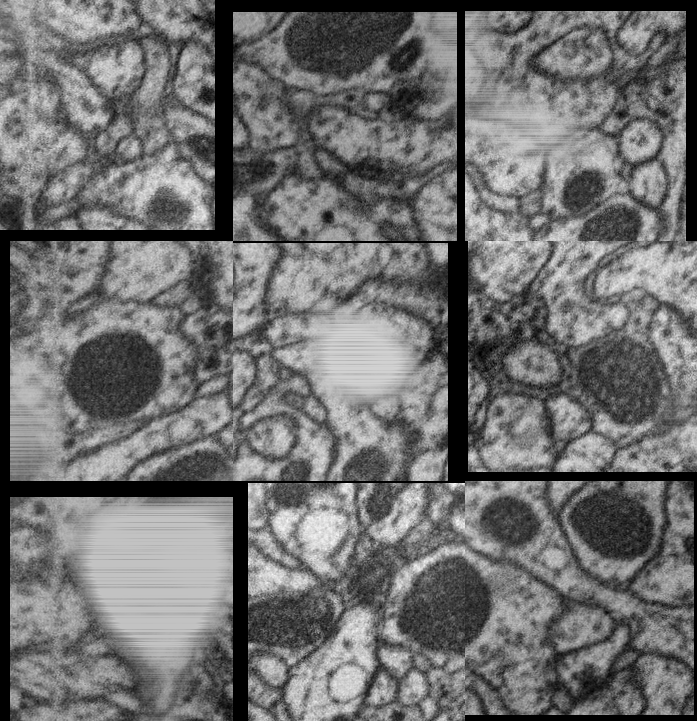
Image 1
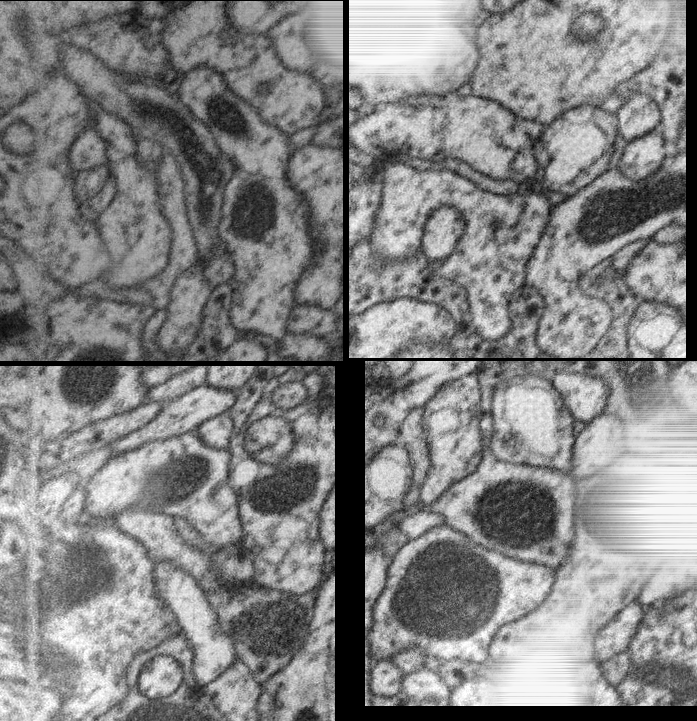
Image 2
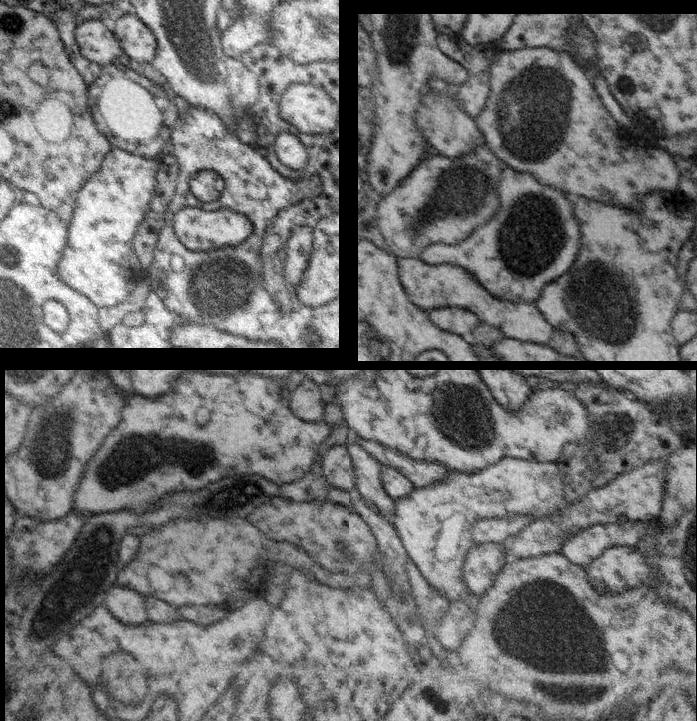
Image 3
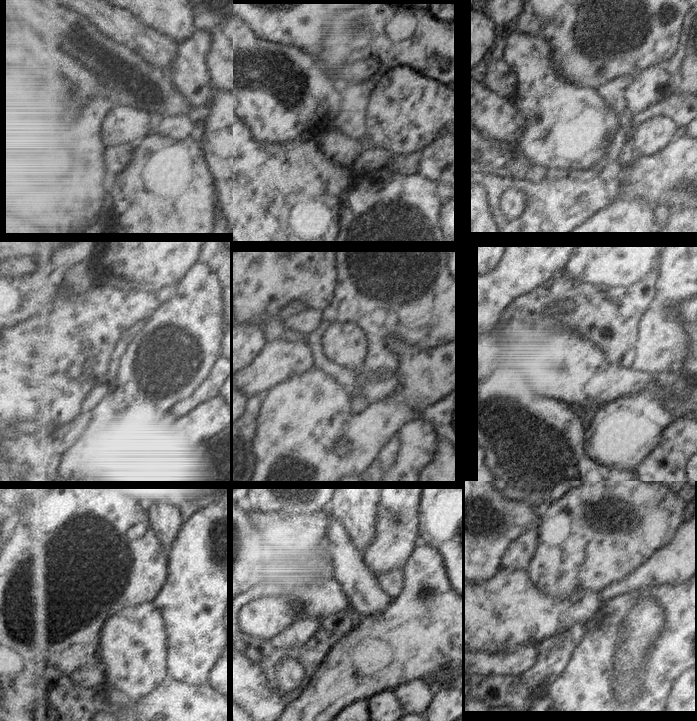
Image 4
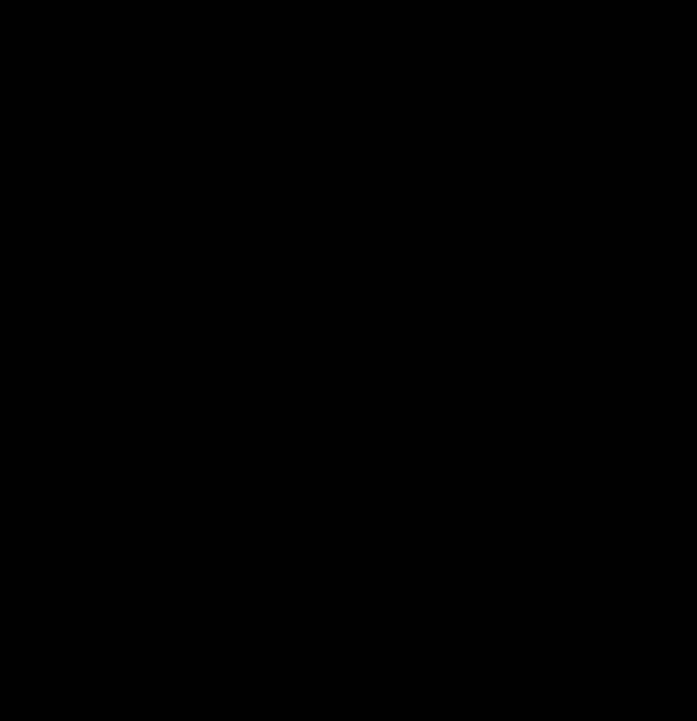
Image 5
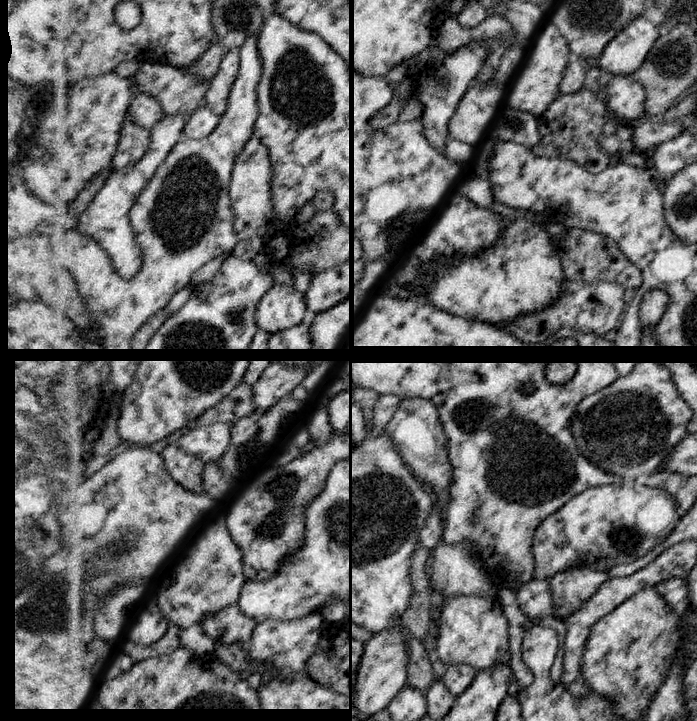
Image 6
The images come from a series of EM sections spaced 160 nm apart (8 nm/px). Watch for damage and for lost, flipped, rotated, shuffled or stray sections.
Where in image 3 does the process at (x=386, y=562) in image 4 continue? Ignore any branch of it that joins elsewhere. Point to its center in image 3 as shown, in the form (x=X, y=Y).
(x=430, y=286)

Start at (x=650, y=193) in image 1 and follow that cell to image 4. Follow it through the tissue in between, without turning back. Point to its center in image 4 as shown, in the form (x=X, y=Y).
(x=653, y=135)

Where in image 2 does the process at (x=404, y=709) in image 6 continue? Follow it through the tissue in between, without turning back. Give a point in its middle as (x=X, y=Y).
(x=388, y=680)

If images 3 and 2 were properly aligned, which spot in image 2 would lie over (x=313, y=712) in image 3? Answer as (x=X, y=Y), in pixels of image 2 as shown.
(x=0, y=330)

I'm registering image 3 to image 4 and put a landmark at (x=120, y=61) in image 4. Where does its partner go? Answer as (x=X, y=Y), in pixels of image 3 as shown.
(x=55, y=595)

